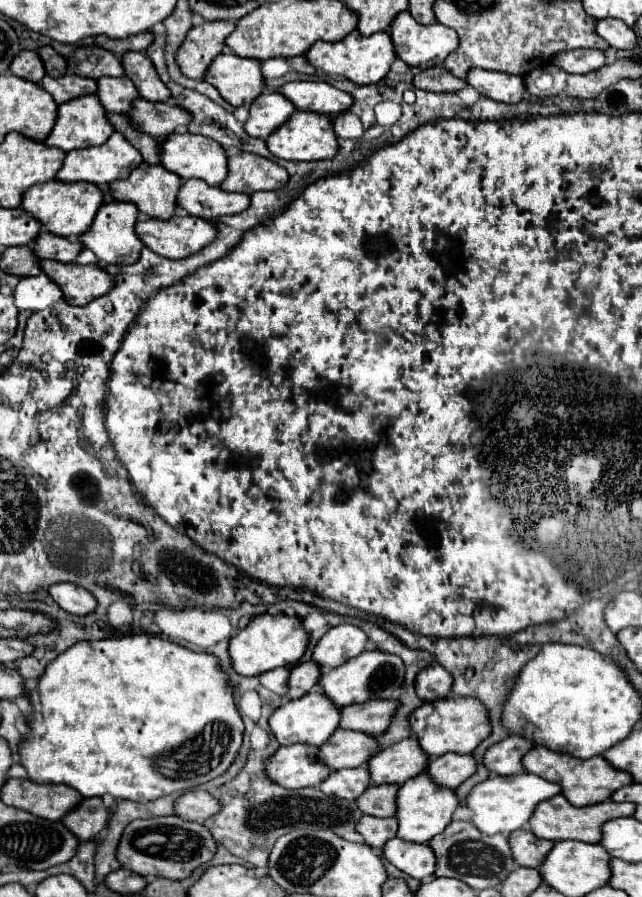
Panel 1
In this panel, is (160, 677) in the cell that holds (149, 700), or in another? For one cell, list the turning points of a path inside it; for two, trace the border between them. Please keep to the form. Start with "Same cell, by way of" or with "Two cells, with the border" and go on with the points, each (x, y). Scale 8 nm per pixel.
Same cell, by way of (155, 689)

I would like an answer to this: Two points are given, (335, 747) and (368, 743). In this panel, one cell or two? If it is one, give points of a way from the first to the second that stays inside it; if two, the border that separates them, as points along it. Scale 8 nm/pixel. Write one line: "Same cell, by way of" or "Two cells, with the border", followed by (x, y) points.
Same cell, by way of (351, 746)

